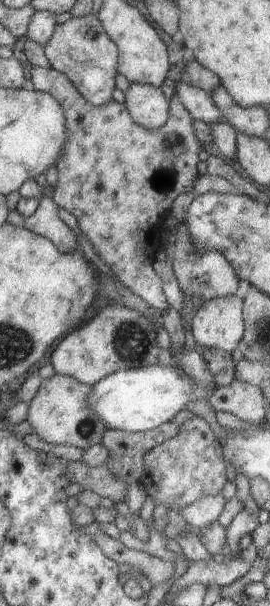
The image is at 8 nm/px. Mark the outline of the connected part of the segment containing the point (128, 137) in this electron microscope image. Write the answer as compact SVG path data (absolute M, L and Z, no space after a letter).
M33 66L31 69L32 87L34 90L38 90L47 94L51 94L52 97L63 106L63 112L66 114L66 127L68 129L68 140L65 141L64 149L62 149L62 155L56 159L56 169L58 170L58 183L56 187L53 187L54 193L52 193L51 199L58 205L58 208L63 208L66 211L70 212L73 217L78 220L78 229L84 233L84 237L88 239L90 245L94 247L94 251L98 253L98 257L107 263L112 269L112 273L116 276L116 279L120 281L120 284L128 288L134 295L142 298L142 301L146 301L149 306L154 310L165 312L168 309L168 303L166 303L166 297L164 297L164 291L162 291L162 283L158 279L158 275L154 273L152 269L152 263L154 263L154 253L158 253L158 245L163 245L163 237L158 237L162 235L162 213L172 205L172 201L184 193L184 191L190 191L196 177L198 177L198 151L200 151L200 143L194 135L194 129L192 129L193 117L191 113L188 113L187 109L184 109L184 105L180 105L178 97L174 97L174 119L168 121L167 124L164 124L162 127L159 127L157 130L149 130L144 126L141 126L137 123L134 118L131 116L130 111L127 109L123 103L112 99L108 100L105 104L92 105L80 93L80 89L63 73L60 73L54 68L45 68Z

